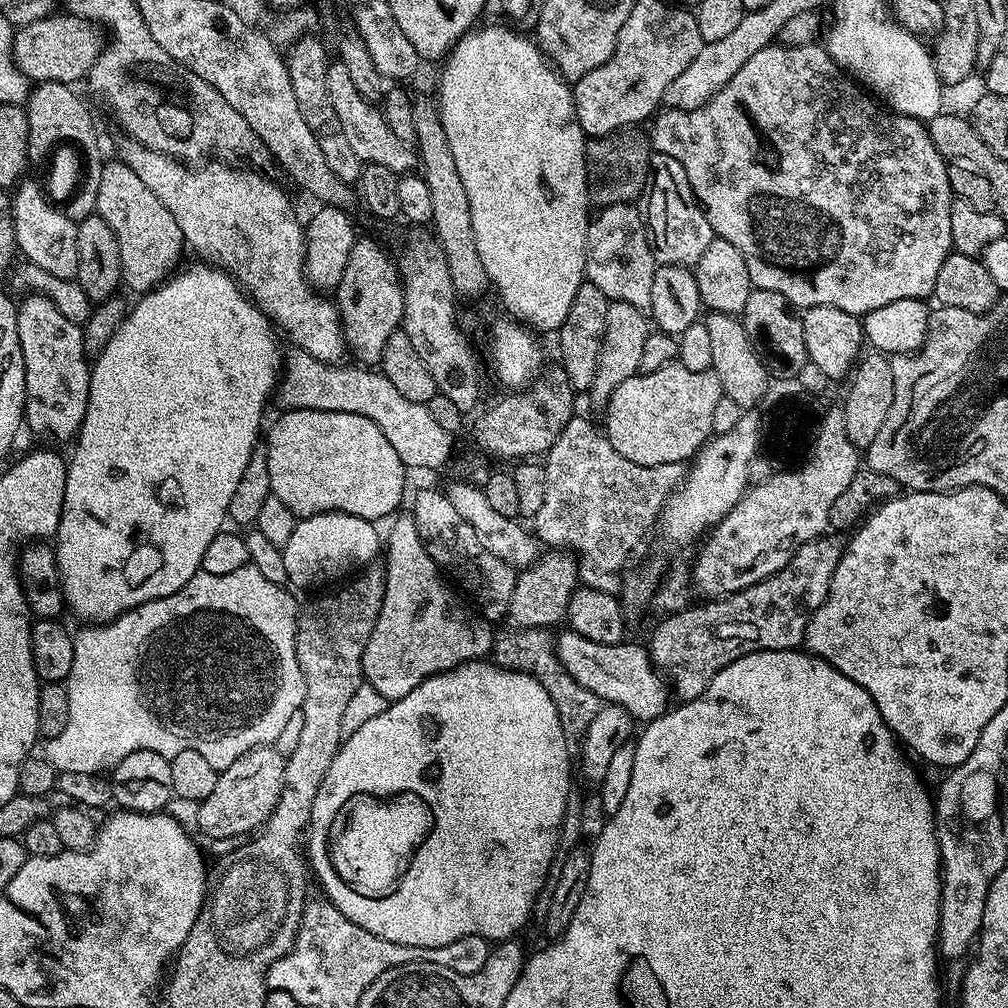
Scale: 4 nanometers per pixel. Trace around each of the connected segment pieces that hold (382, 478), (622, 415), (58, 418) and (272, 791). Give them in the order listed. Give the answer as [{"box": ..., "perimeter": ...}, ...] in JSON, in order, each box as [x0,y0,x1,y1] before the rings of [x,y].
[{"box":[266,408,406,522],"perimeter":[[[301,408],[288,410],[280,415],[284,416],[278,417],[273,422],[272,433],[268,436],[266,466],[270,470],[272,495],[277,496],[282,502],[286,502],[286,506],[290,506],[290,510],[295,512],[297,517],[317,516],[323,512],[345,512],[346,514],[354,514],[358,518],[380,522],[383,516],[386,516],[386,518],[391,517],[400,508],[398,506],[404,500],[404,475],[406,475],[406,469],[402,458],[398,458],[397,452],[394,451],[394,446],[390,446],[390,442],[386,442],[386,434],[382,434],[382,430],[378,430],[378,426],[374,426],[374,422],[370,422],[370,418],[362,418],[362,414],[302,410]]]},{"box":[602,362,721,466],"perimeter":[[[673,362],[653,372],[640,372],[610,394],[602,412],[602,432],[614,450],[639,466],[684,464],[713,435],[714,406],[721,395],[720,379],[711,370],[686,370]]]},{"box":[16,294,90,440],"perimeter":[[[28,294],[16,314],[18,342],[24,359],[24,420],[26,428],[52,440],[68,440],[79,433],[88,409],[90,357],[84,351],[83,327],[66,318],[49,296]]]},{"box":[195,746,285,840],"perimeter":[[[275,746],[255,748],[242,754],[217,775],[214,791],[206,794],[206,798],[200,801],[195,823],[206,835],[213,836],[216,840],[228,840],[231,836],[243,837],[245,834],[255,833],[268,821],[274,806],[278,806],[285,759],[285,753],[279,752]]]}]

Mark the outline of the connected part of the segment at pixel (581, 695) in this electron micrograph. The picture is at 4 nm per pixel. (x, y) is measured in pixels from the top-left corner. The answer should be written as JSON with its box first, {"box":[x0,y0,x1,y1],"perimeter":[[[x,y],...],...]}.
{"box":[494,627,604,737],"perimeter":[[[508,627],[508,630],[500,629],[494,636],[494,660],[501,668],[516,672],[530,672],[536,679],[542,682],[551,696],[558,710],[559,720],[564,723],[564,731],[569,737],[583,737],[584,732],[594,722],[594,714],[603,708],[604,702],[600,696],[591,694],[582,687],[579,682],[565,669],[560,660],[555,641],[548,636],[547,629]]]}

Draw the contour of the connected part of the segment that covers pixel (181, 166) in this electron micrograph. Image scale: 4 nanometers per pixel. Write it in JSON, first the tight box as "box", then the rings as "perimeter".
{"box":[118,139,346,364],"perimeter":[[[125,139],[125,144],[121,146],[118,152],[119,159],[124,161],[126,166],[130,166],[130,170],[134,170],[134,174],[138,174],[138,178],[142,178],[142,182],[146,182],[146,186],[150,186],[150,190],[154,190],[154,194],[158,194],[158,202],[162,202],[162,206],[166,206],[166,210],[170,210],[170,214],[174,214],[174,222],[178,222],[178,230],[182,230],[184,235],[184,243],[189,249],[192,248],[197,252],[201,261],[207,262],[215,267],[223,268],[229,276],[236,279],[237,284],[244,289],[250,299],[261,308],[272,321],[273,325],[282,327],[288,331],[288,336],[293,340],[301,351],[306,352],[318,358],[327,364],[336,364],[343,356],[346,356],[346,345],[344,343],[344,327],[340,321],[340,311],[336,309],[335,303],[327,295],[321,294],[316,288],[308,283],[307,274],[304,271],[304,243],[305,229],[302,224],[296,221],[294,213],[288,209],[288,200],[284,197],[284,192],[280,188],[268,189],[268,184],[260,176],[255,176],[252,172],[235,172],[232,168],[223,168],[223,163],[212,162],[209,168],[200,168],[197,172],[191,172],[187,163],[181,162],[168,155],[167,152],[155,152],[152,148],[144,148],[141,144],[137,144],[135,140]]]}

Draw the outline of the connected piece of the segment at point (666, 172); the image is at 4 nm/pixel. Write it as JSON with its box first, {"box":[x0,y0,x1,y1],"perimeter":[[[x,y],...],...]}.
{"box":[642,152,714,266],"perimeter":[[[661,152],[655,153],[648,168],[648,187],[642,197],[642,215],[648,230],[656,259],[660,264],[694,266],[714,235],[704,209],[700,207],[686,170],[674,158]]]}

